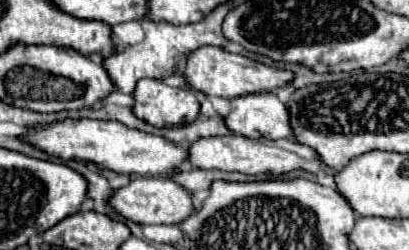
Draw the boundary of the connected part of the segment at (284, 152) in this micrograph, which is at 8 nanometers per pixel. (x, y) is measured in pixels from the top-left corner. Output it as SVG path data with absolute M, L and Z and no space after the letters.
M227 135L227 137L209 137L199 139L189 147L189 161L199 169L221 169L221 171L239 171L247 175L285 175L289 171L309 171L317 173L325 169L321 157L317 157L315 149L309 145L301 145L291 139L249 139L243 135Z

